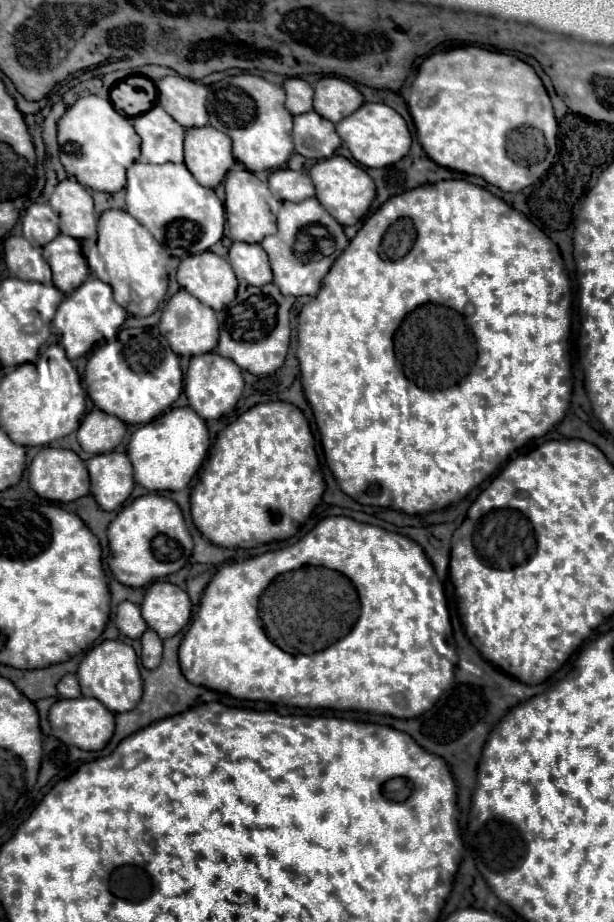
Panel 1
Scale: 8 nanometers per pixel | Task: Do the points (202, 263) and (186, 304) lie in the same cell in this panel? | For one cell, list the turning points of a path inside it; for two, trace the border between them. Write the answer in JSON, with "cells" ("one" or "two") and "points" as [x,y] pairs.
{"cells":"two","points":[[181,288],[184,288],[198,301],[201,301],[204,305],[211,307],[217,312]]}

